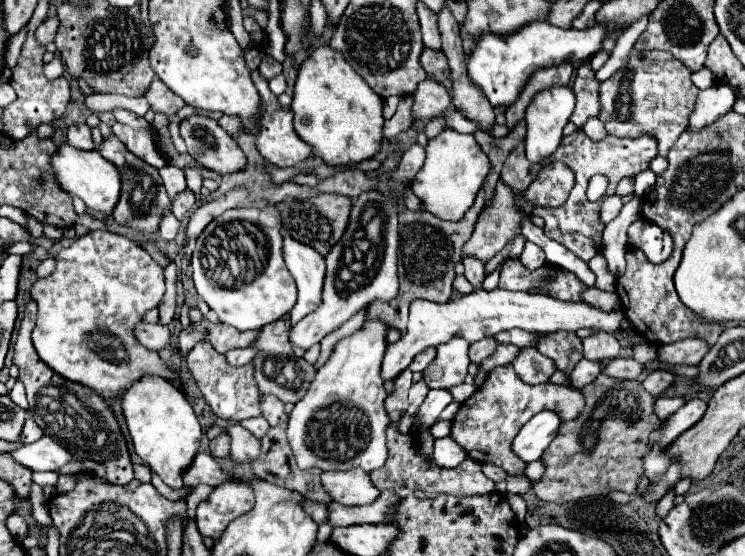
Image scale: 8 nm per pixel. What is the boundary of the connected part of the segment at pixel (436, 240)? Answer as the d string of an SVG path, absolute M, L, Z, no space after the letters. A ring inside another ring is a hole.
M485 189L477 193L473 207L459 221L443 221L427 211L401 211L399 213L399 295L391 303L371 303L365 321L381 321L397 329L401 335L407 327L407 309L413 299L429 299L447 303L451 299L451 285L455 279L455 263L461 261L461 249L471 237L479 213L485 207Z

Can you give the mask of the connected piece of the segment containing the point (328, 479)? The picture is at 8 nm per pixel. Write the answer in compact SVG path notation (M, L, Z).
M363 469L327 471L321 475L321 483L327 487L333 501L341 505L371 505L379 497L379 489Z

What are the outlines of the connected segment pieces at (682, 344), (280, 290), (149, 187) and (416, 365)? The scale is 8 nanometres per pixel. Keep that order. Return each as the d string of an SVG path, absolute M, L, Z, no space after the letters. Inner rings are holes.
M681 339L677 343L671 345L661 345L659 347L659 361L663 363L661 369L665 369L665 365L697 365L709 351L709 345L705 339Z
M265 205L263 209L259 207L241 207L241 209L229 209L223 215L219 215L217 219L213 219L203 233L197 237L195 241L195 249L193 249L193 259L191 259L191 267L193 267L193 283L195 289L199 293L199 297L219 315L219 319L225 325L231 325L239 331L249 331L249 329L261 329L267 323L273 323L277 319L281 319L285 313L291 311L291 307L295 305L297 299L297 287L295 281L291 279L291 273L285 267L285 261L281 257L281 213L279 213L279 205ZM259 227L261 233L267 239L269 247L261 247L261 243L257 243L257 255L249 253L249 239L241 239L243 233L251 235L251 229ZM233 257L239 257L239 275L233 275Z
M117 137L105 139L99 153L103 153L105 159L109 159L121 175L121 195L119 195L119 201L117 201L113 213L111 213L113 219L117 223L131 223L133 229L143 231L143 233L157 231L159 221L161 221L161 213L171 207L165 187L163 187L163 181L159 177L159 171L155 167L147 165L145 161L141 161L139 157L135 157L131 151L127 151L127 147Z
M427 347L425 351L421 351L409 365L411 371L423 371L431 361L435 359L435 347Z

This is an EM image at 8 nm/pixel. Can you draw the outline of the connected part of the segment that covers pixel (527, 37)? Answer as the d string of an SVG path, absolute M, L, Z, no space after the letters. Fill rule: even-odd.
M535 21L517 33L509 35L505 41L495 37L495 35L483 35L481 41L477 41L467 67L469 67L469 77L483 91L487 101L493 107L509 107L513 105L533 73L539 69L549 69L549 67L559 67L561 63L579 63L583 59L593 57L601 49L601 41L605 35L611 31L611 27L603 25L593 25L589 29L577 31L577 29L561 29L551 25L549 21Z

